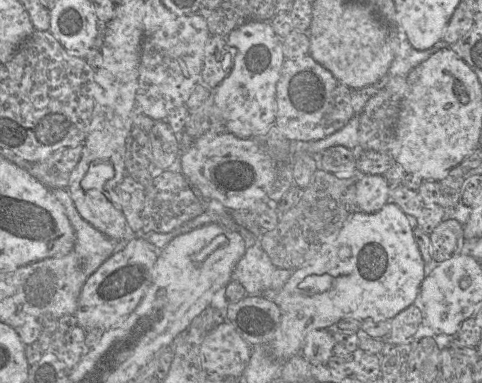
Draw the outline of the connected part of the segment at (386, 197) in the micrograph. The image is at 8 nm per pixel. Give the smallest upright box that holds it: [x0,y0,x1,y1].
[356,175,391,213]

